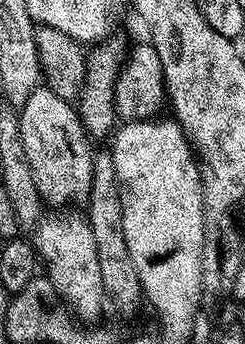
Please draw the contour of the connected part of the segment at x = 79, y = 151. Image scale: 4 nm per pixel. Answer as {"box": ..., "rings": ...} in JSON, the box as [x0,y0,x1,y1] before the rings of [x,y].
{"box":[18,85,92,209],"rings":[[[41,85],[26,97],[26,101],[18,109],[20,116],[20,132],[22,145],[26,148],[26,161],[30,161],[30,173],[34,173],[34,185],[38,185],[38,193],[45,204],[52,209],[68,209],[71,203],[83,204],[90,193],[92,180],[92,157],[90,136],[84,129],[84,121],[79,110],[69,100],[58,97],[47,85]]]}

